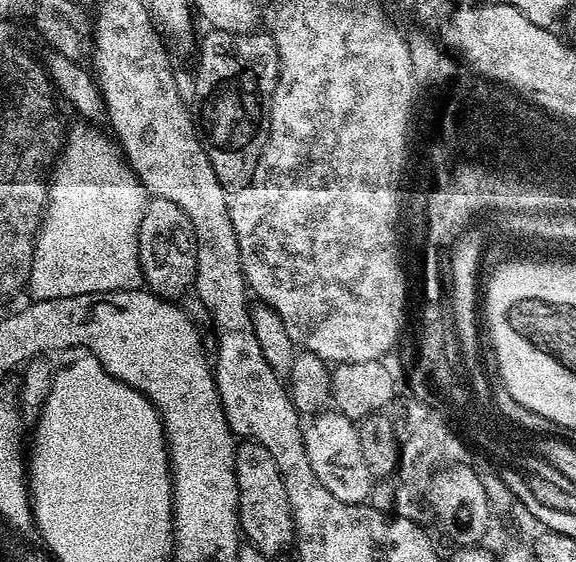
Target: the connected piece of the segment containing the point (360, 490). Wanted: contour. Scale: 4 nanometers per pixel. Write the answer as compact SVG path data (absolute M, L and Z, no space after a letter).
M333 409L319 411L305 424L302 440L308 461L312 461L312 473L316 473L320 485L324 485L324 489L328 489L336 501L366 503L371 498L372 478L367 466L362 463L358 443L355 443L347 417Z

